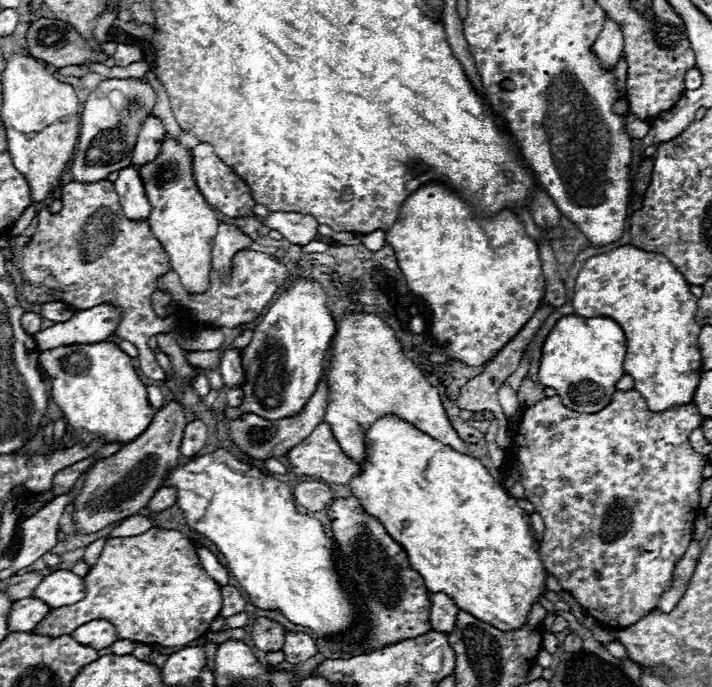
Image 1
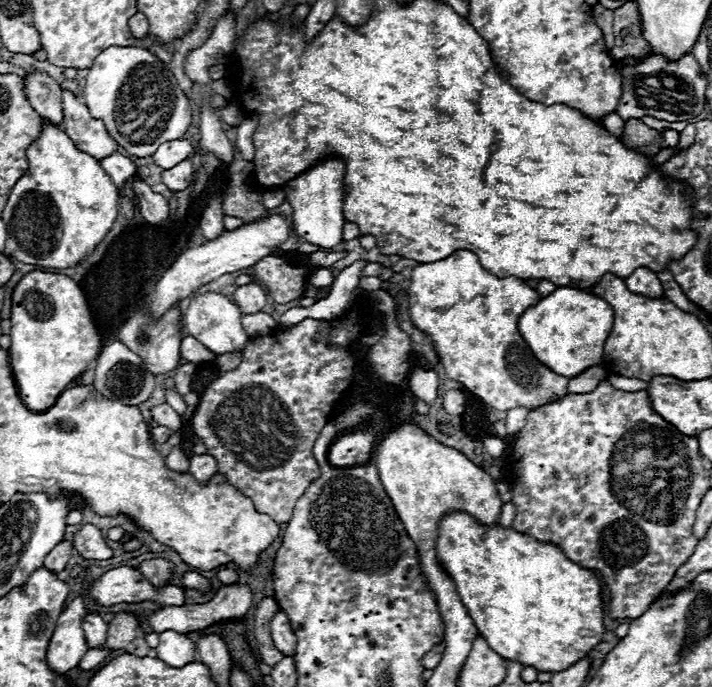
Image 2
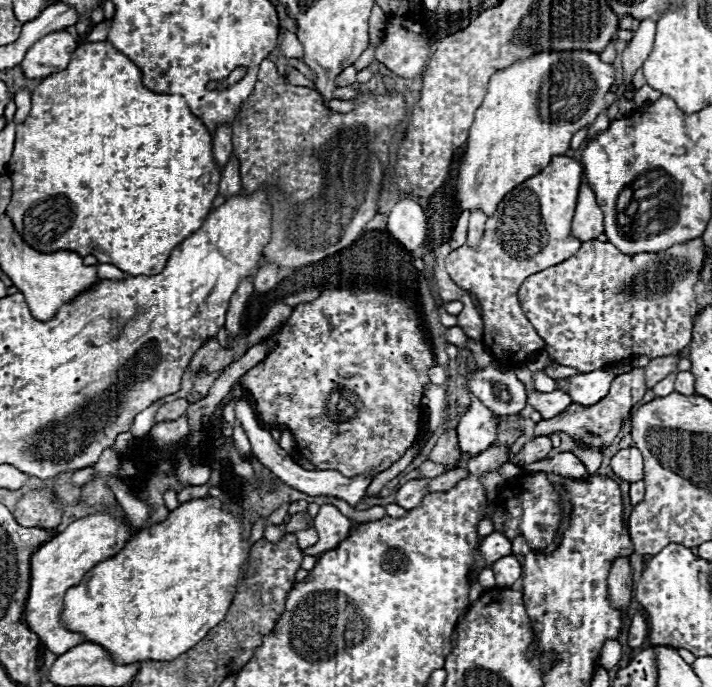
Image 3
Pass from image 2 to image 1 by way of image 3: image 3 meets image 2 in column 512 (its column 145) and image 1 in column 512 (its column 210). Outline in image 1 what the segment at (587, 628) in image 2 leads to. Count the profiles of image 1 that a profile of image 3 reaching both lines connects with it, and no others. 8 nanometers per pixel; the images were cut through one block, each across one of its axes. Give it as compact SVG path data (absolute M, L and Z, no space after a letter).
M386 414L386 416L378 418L374 424L370 424L370 428L366 432L366 460L364 460L360 472L348 482L348 488L350 488L350 494L354 494L360 500L362 508L370 516L380 520L380 524L386 528L388 536L392 540L396 540L408 552L410 566L424 578L424 584L430 592L448 594L456 602L456 606L460 606L462 610L468 610L474 618L480 618L482 622L488 622L488 624L496 626L498 630L514 630L514 628L524 626L530 606L534 602L538 602L538 598L546 592L544 564L542 564L540 554L538 554L538 542L536 542L536 536L534 536L534 530L532 530L532 524L530 524L530 516L524 514L524 510L520 510L520 506L516 504L516 498L506 494L506 490L492 478L492 474L486 470L486 466L480 460L476 460L468 454L456 452L452 446L446 446L446 444L438 442L436 438L424 434L422 430L418 430L416 426L408 424L406 420L402 420L398 416Z

